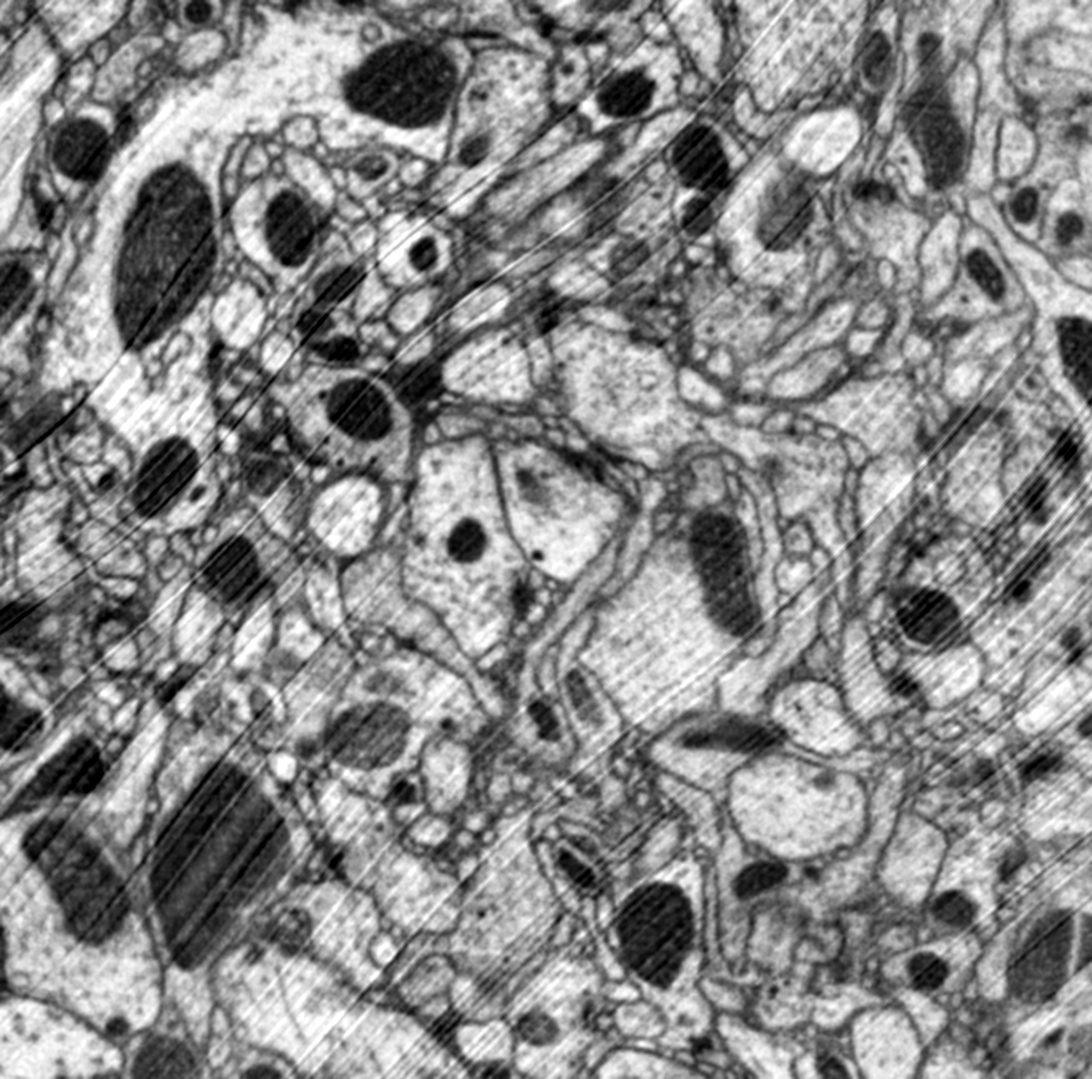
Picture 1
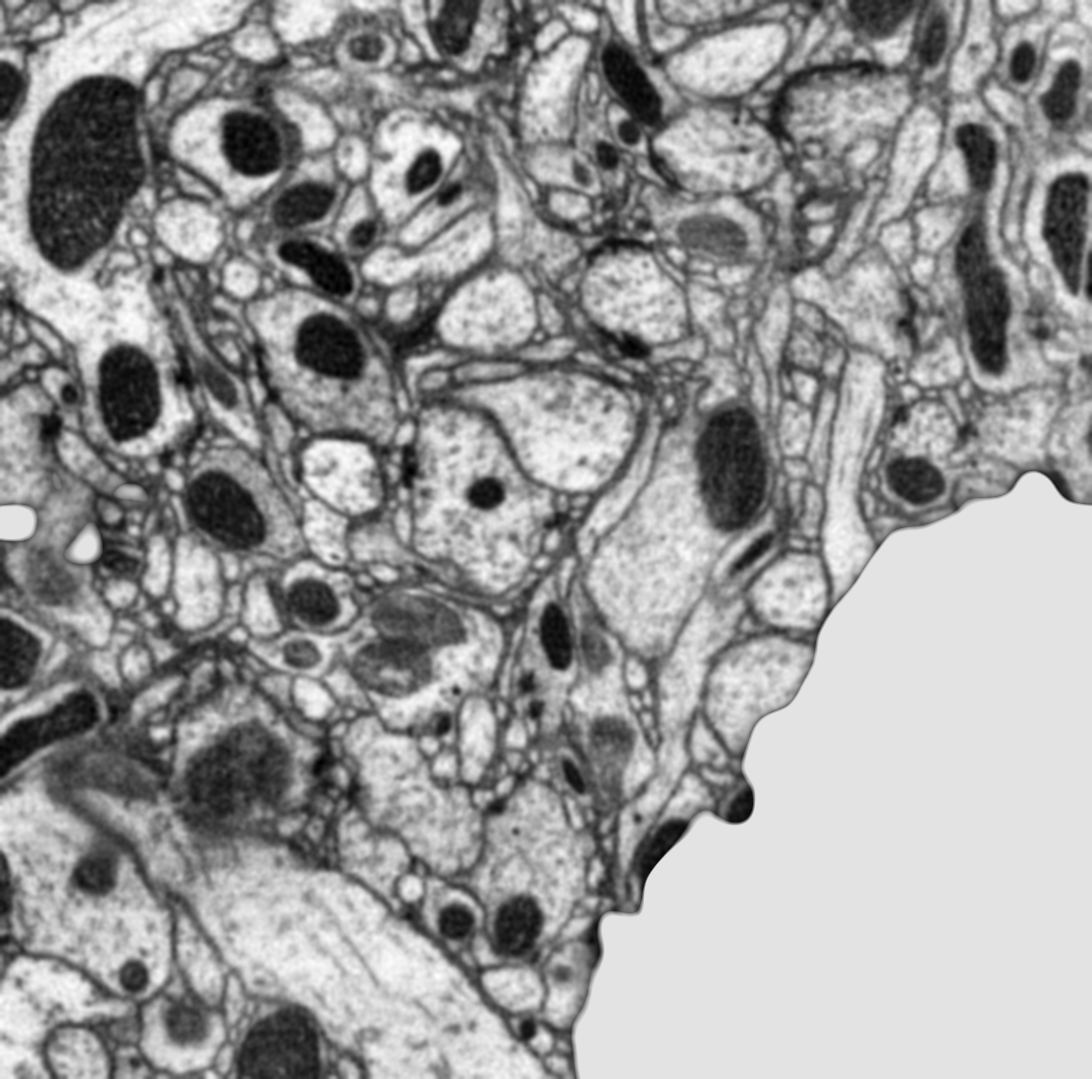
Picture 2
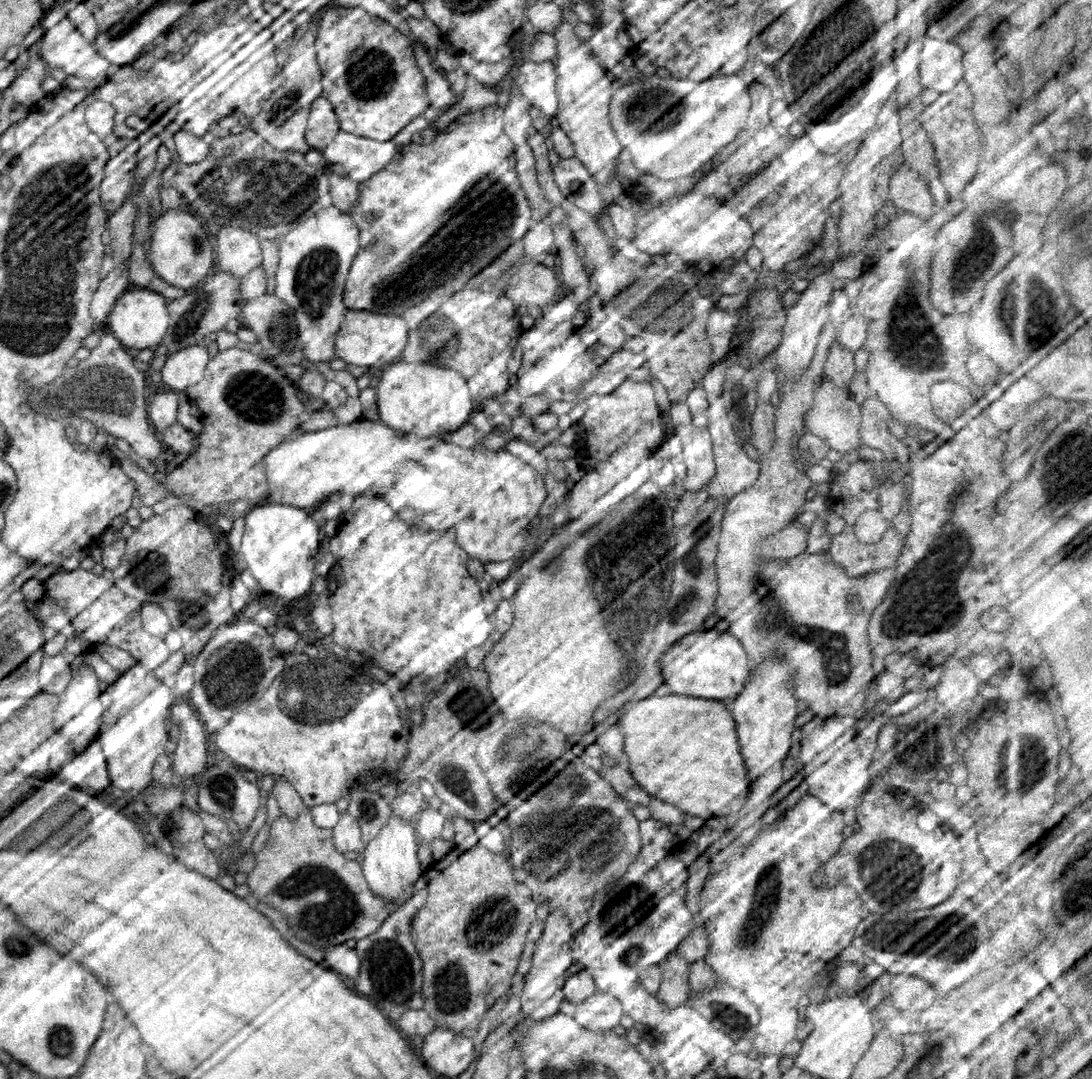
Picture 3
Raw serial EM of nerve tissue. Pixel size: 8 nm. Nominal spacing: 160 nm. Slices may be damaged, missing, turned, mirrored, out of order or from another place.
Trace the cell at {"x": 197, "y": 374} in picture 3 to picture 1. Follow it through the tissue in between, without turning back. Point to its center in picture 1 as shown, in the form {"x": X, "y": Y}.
{"x": 276, "y": 355}

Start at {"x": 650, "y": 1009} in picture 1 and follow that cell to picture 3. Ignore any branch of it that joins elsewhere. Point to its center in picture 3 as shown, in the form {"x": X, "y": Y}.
{"x": 598, "y": 1012}

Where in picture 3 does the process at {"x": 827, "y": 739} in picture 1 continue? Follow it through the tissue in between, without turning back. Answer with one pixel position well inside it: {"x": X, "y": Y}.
{"x": 709, "y": 665}

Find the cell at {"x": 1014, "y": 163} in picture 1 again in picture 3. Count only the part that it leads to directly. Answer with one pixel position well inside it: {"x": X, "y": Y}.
{"x": 939, "y": 63}

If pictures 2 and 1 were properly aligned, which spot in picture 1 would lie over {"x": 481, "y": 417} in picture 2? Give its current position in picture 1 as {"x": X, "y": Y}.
{"x": 473, "y": 470}

